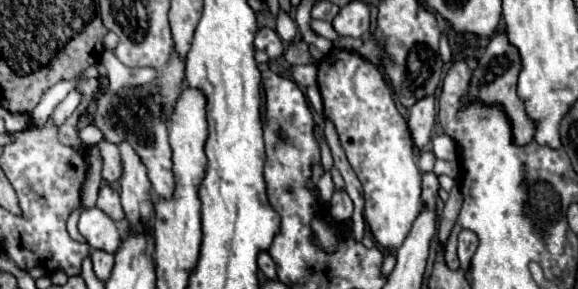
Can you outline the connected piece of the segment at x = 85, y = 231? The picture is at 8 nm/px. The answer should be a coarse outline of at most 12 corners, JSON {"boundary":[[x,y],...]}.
{"boundary":[[98,208],[80,214],[78,230],[96,250],[116,252],[116,222]]}

